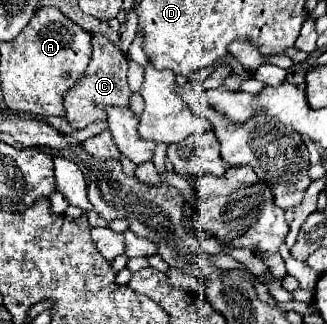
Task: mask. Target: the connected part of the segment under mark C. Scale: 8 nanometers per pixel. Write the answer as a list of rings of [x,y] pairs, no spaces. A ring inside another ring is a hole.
[[[92,35],[92,57],[90,65],[86,69],[84,79],[72,87],[64,95],[64,107],[66,107],[66,119],[72,123],[76,129],[84,129],[90,123],[106,121],[106,107],[128,107],[132,91],[126,83],[126,71],[128,71],[128,59],[120,53],[116,45],[112,45],[106,37]]]

